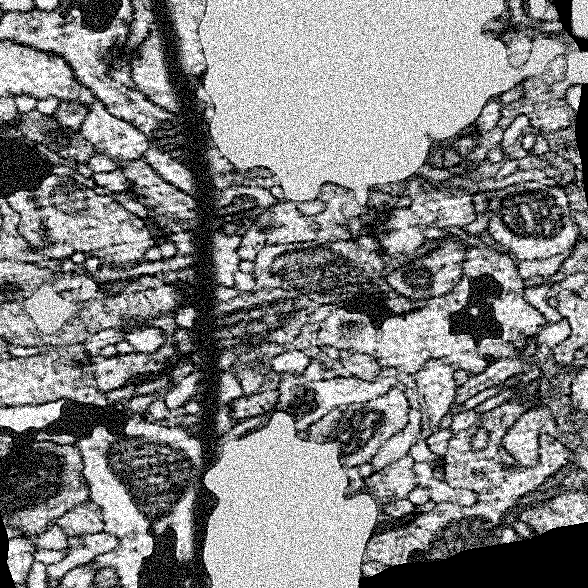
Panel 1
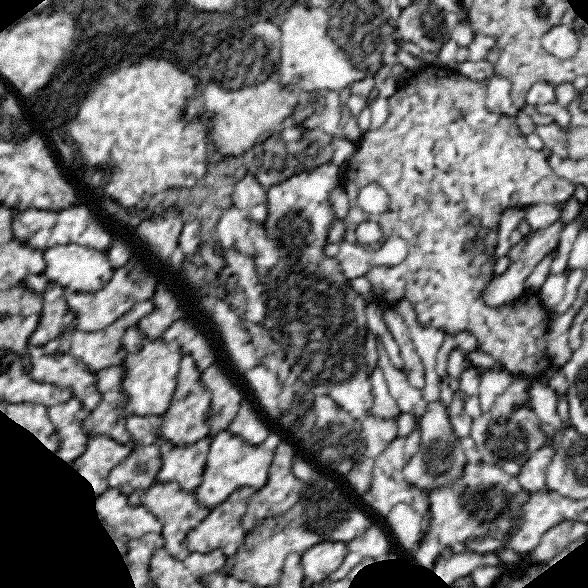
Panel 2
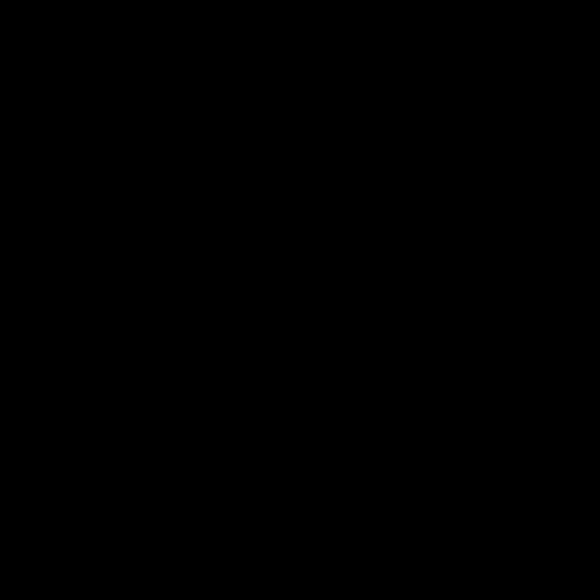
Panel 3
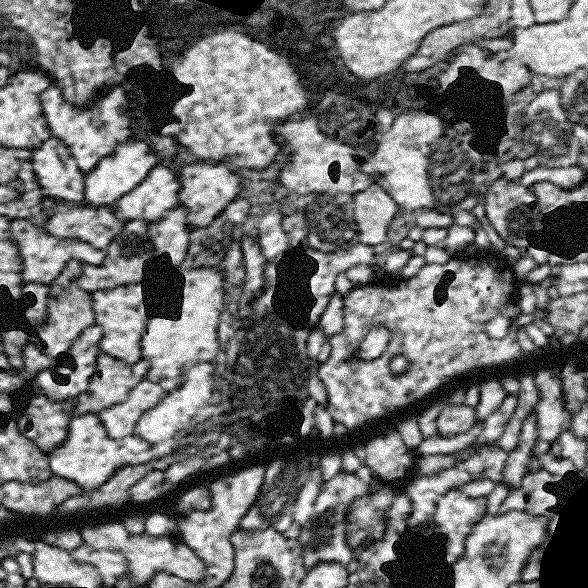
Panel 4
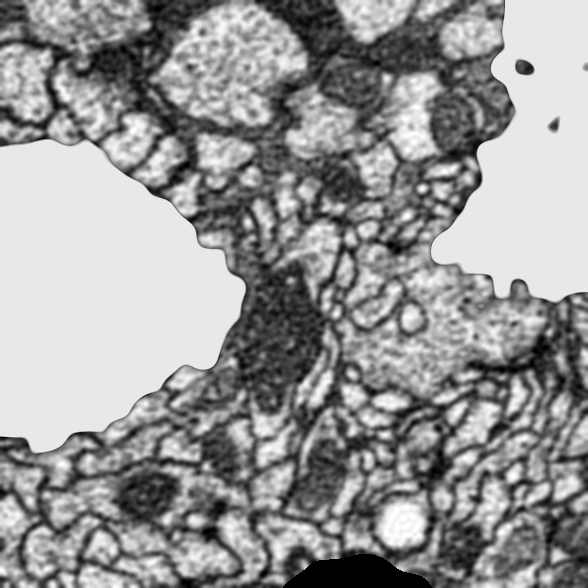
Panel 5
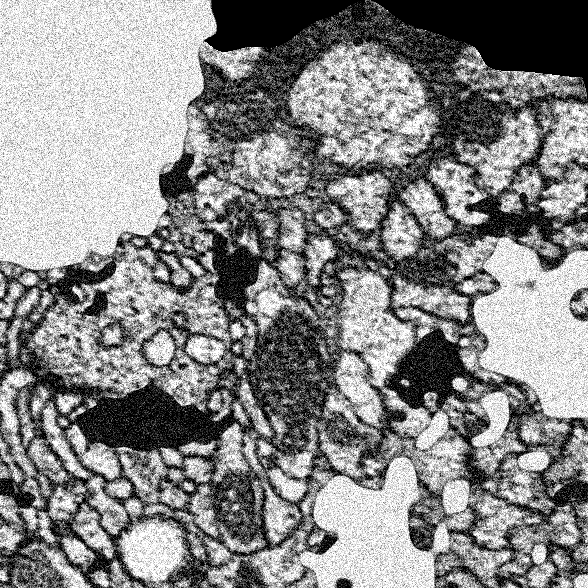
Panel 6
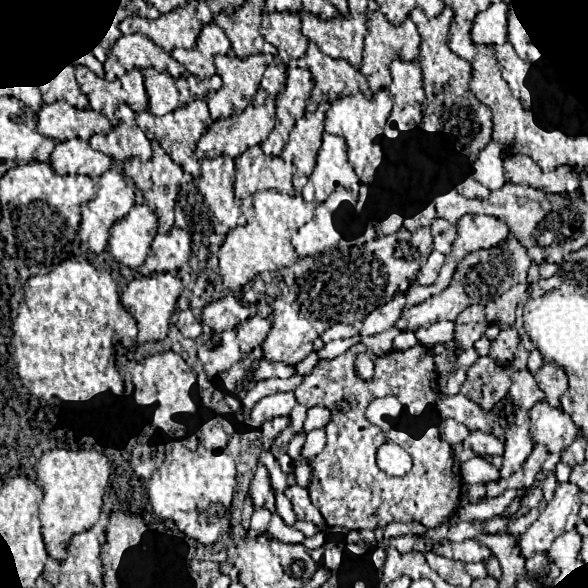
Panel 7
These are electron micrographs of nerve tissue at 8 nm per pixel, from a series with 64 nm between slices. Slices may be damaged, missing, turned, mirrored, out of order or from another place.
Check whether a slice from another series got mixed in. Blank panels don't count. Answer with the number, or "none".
1

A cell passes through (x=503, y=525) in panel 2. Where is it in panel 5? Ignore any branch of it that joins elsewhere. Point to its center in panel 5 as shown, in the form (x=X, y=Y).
(x=302, y=559)

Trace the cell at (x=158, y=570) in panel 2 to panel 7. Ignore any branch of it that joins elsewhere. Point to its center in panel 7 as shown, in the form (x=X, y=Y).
(x=396, y=0)

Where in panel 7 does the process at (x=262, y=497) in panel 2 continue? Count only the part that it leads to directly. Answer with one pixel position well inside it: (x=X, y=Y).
(x=407, y=92)

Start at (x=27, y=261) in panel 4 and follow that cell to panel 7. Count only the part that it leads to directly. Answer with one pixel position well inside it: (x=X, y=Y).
(x=177, y=132)

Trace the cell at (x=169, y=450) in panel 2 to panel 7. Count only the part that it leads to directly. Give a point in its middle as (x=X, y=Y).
(x=333, y=78)

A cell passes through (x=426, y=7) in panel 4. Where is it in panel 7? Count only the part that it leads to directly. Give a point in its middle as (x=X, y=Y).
(x=73, y=482)

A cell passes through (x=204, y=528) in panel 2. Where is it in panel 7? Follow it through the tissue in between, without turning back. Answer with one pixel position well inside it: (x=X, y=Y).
(x=385, y=42)

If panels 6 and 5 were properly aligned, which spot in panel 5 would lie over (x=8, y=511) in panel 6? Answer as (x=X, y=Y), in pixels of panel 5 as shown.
(x=549, y=495)

